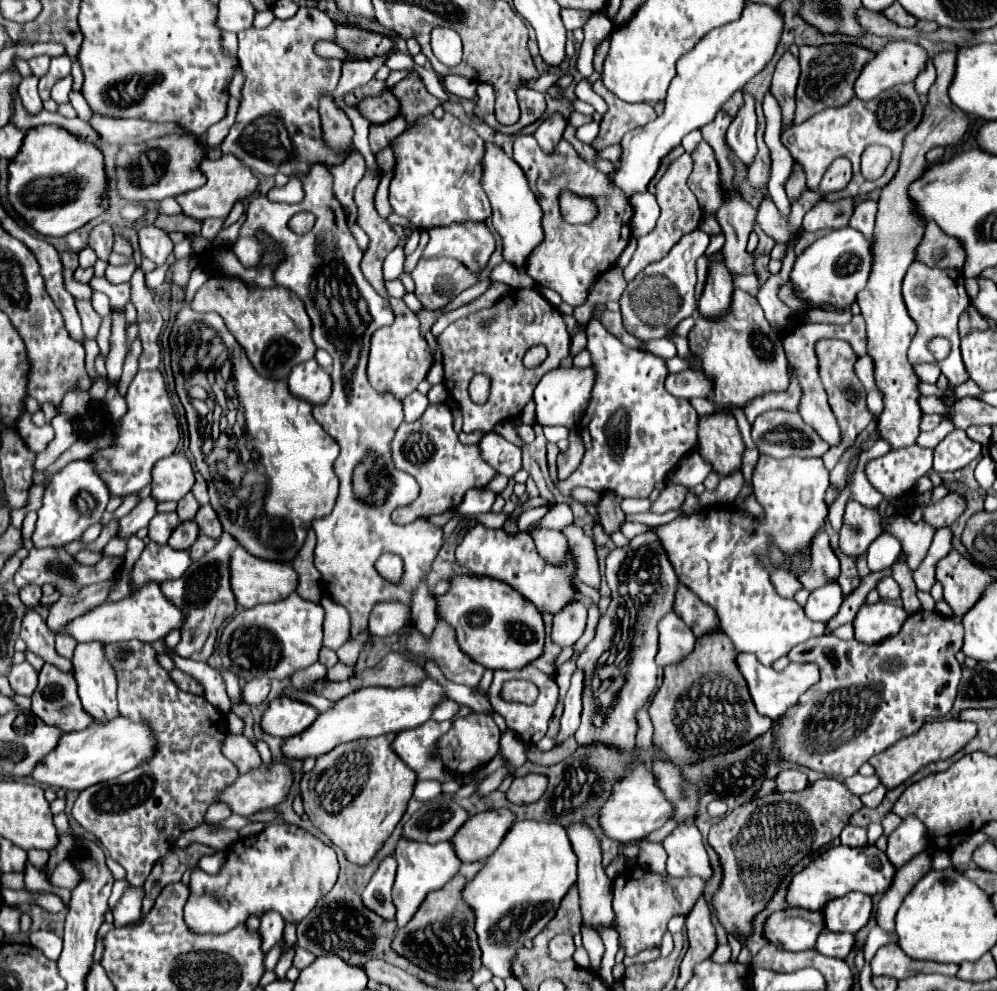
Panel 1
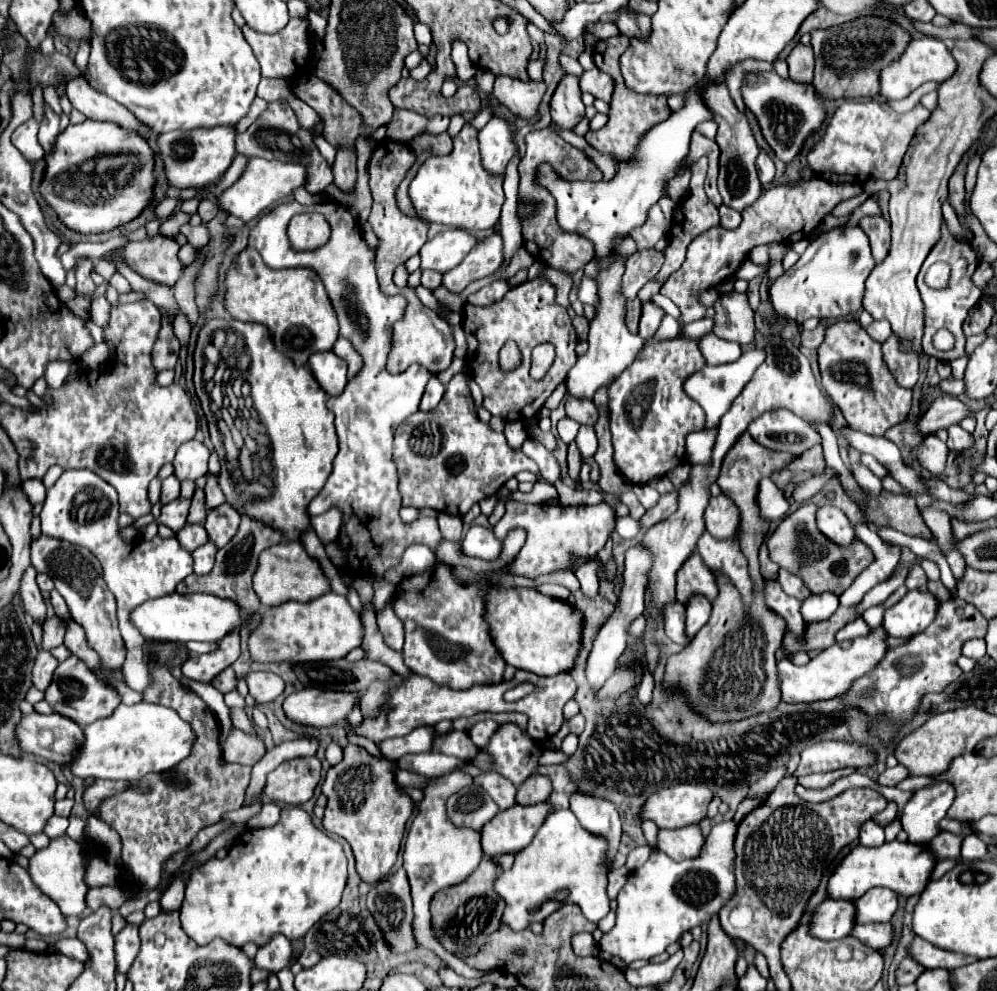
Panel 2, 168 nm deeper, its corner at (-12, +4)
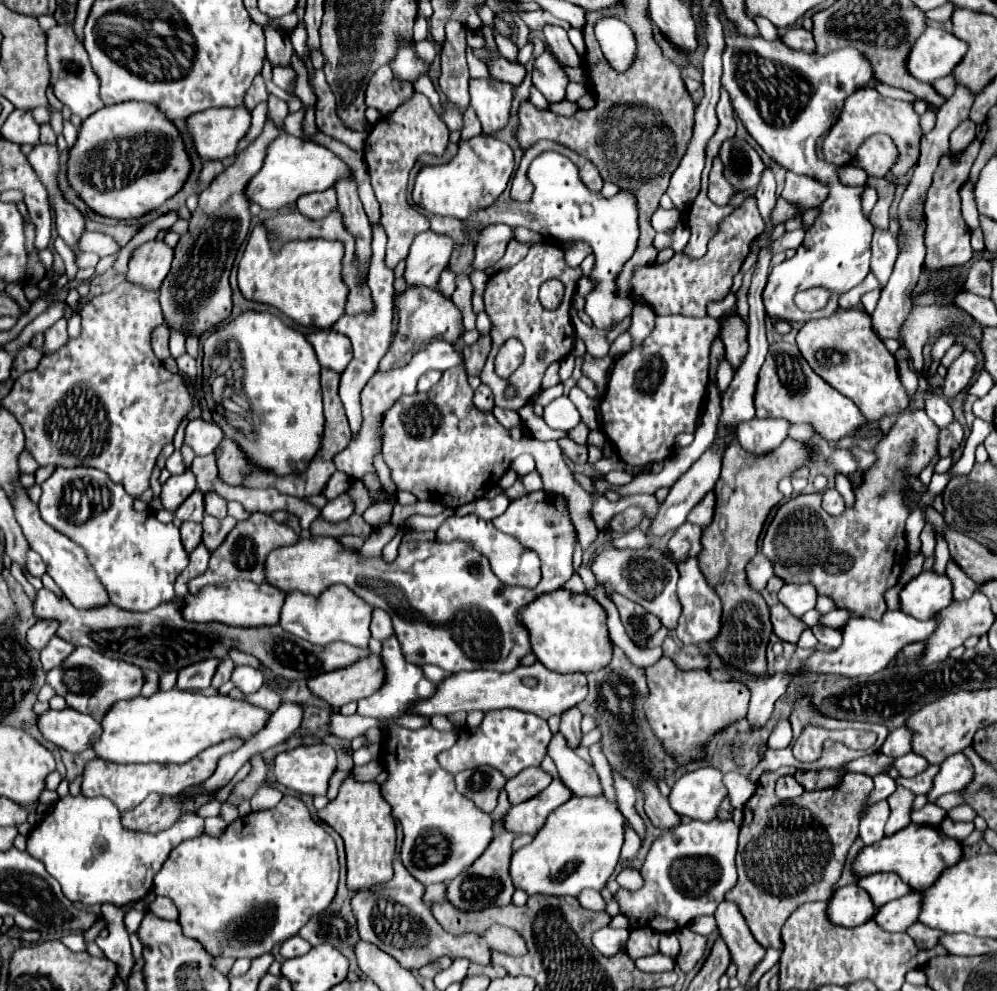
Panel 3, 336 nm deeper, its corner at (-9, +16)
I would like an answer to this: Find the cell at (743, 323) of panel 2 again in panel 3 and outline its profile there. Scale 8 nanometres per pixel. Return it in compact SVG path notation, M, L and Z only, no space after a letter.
M732 316L724 320L724 346L726 346L726 360L736 370L746 354L748 354L748 328L740 316Z

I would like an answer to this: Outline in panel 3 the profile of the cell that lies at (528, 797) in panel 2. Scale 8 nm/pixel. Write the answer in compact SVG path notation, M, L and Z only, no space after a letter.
M526 768L518 776L510 778L506 784L506 794L510 800L510 806L516 806L520 802L526 802L528 798L536 796L540 790L544 790L552 778L542 768Z

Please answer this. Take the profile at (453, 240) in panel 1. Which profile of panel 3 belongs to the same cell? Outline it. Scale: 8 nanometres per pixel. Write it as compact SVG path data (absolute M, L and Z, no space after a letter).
M432 230L416 236L406 258L404 280L408 286L436 288L440 272L446 268L452 254L452 238L434 234Z

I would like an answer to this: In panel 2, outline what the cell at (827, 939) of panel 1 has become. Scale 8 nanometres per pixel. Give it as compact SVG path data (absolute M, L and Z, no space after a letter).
M857 924L851 936L873 950L881 950L891 944L891 924Z

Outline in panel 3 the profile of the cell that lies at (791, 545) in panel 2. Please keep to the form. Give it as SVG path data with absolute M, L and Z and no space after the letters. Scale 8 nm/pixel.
M910 410L900 414L896 424L890 428L888 434L880 438L874 448L876 462L872 468L864 470L862 482L854 488L854 506L844 510L844 516L830 516L818 504L802 504L802 496L796 496L782 504L770 522L762 552L774 564L774 576L784 580L786 584L812 584L818 596L828 596L834 600L836 608L846 608L850 618L872 618L880 620L886 612L884 592L896 586L900 572L908 560L908 544L904 536L904 524L910 516L910 502L920 498L920 494L908 484L908 476L918 476L930 460L938 452L938 434L940 428L928 420L926 412Z

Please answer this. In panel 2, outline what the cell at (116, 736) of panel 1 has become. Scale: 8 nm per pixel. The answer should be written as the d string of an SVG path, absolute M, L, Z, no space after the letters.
M137 702L133 706L119 704L111 718L97 720L85 730L85 740L73 756L71 774L91 780L127 780L133 782L149 772L163 772L175 766L191 752L195 734L191 726L179 718L173 708Z

